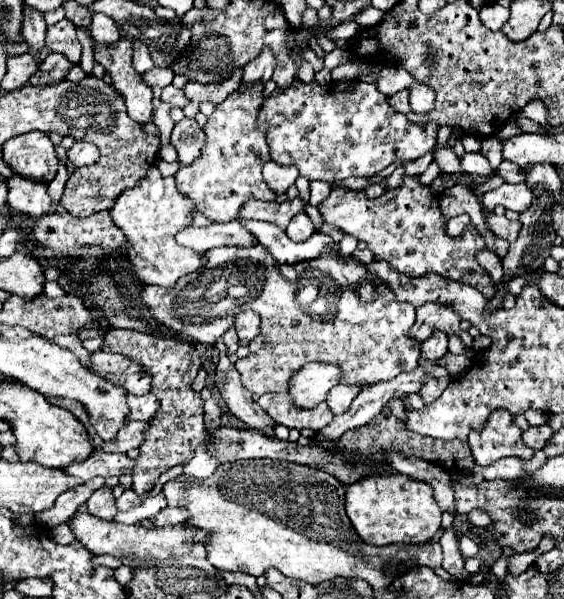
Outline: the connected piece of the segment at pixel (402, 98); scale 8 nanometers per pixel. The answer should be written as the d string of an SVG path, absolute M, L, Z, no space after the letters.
M401 90L397 94L393 94L389 100L387 100L397 112L403 112L409 120L415 120L415 124L423 124L423 114L415 114L409 106L409 90Z

